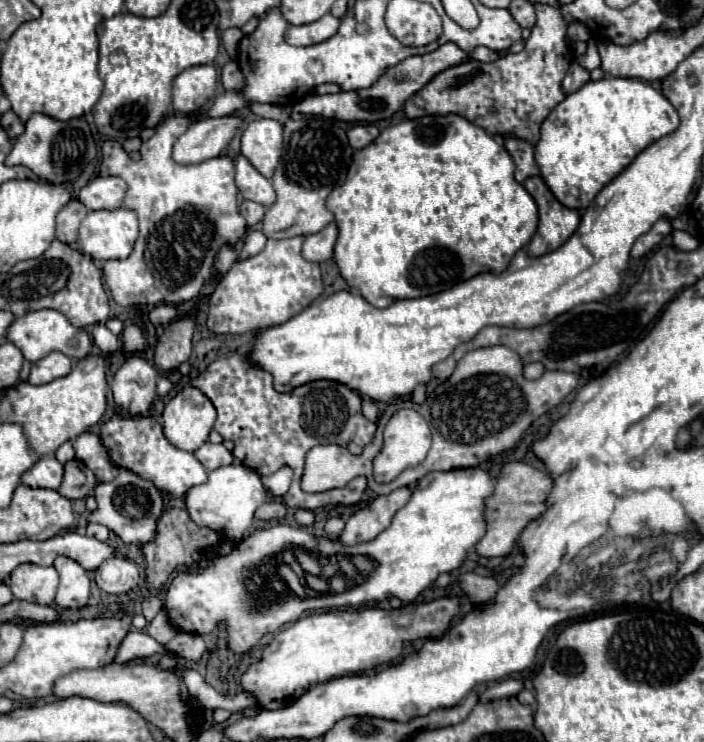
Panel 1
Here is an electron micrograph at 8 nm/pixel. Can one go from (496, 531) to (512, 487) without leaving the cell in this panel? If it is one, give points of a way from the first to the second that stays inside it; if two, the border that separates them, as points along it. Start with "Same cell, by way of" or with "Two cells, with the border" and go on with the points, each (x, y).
Same cell, by way of (503, 511)

